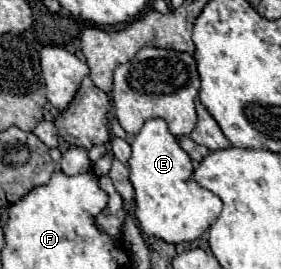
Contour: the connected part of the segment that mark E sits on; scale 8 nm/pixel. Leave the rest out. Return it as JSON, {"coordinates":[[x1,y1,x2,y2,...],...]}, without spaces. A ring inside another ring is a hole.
{"coordinates":[[162,118,148,120,132,138,130,182,136,190,136,220,146,236,162,238,170,244,200,238,222,212,222,200,192,180,194,166,190,156,180,148,178,138,170,134]]}

